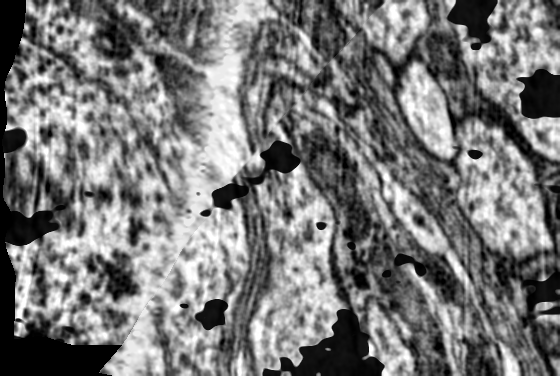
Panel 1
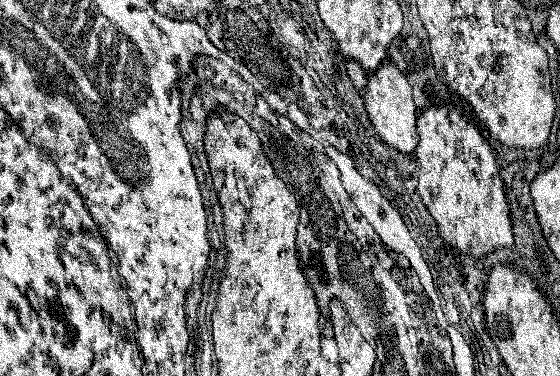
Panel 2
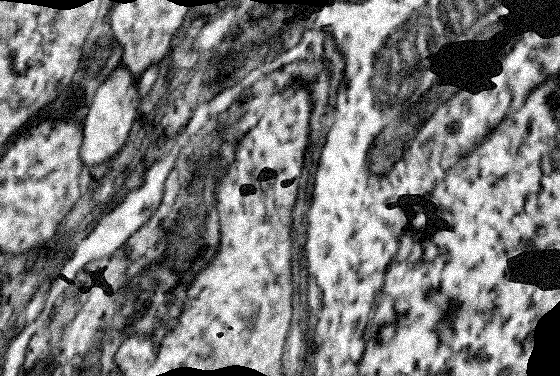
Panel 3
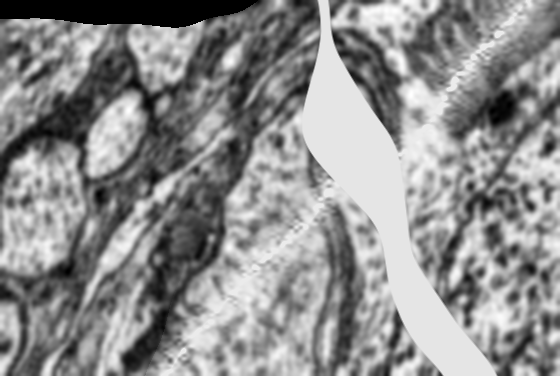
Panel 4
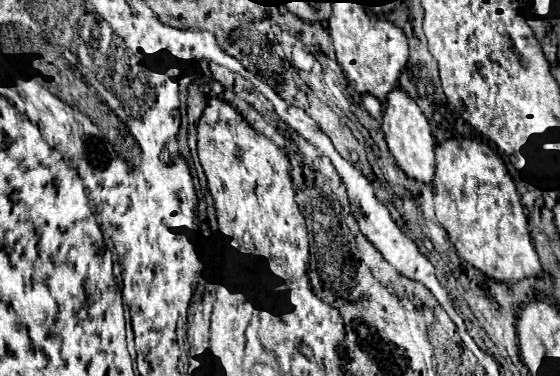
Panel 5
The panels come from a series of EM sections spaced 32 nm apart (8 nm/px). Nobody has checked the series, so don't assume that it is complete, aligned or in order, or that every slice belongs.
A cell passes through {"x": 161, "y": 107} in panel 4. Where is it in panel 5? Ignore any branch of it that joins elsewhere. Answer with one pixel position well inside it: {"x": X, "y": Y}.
{"x": 373, "y": 106}

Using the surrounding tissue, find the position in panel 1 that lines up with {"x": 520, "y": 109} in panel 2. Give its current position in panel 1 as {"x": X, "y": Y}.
{"x": 559, "y": 126}

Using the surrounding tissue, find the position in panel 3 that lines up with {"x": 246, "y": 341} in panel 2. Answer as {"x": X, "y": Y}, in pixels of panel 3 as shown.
{"x": 252, "y": 331}

